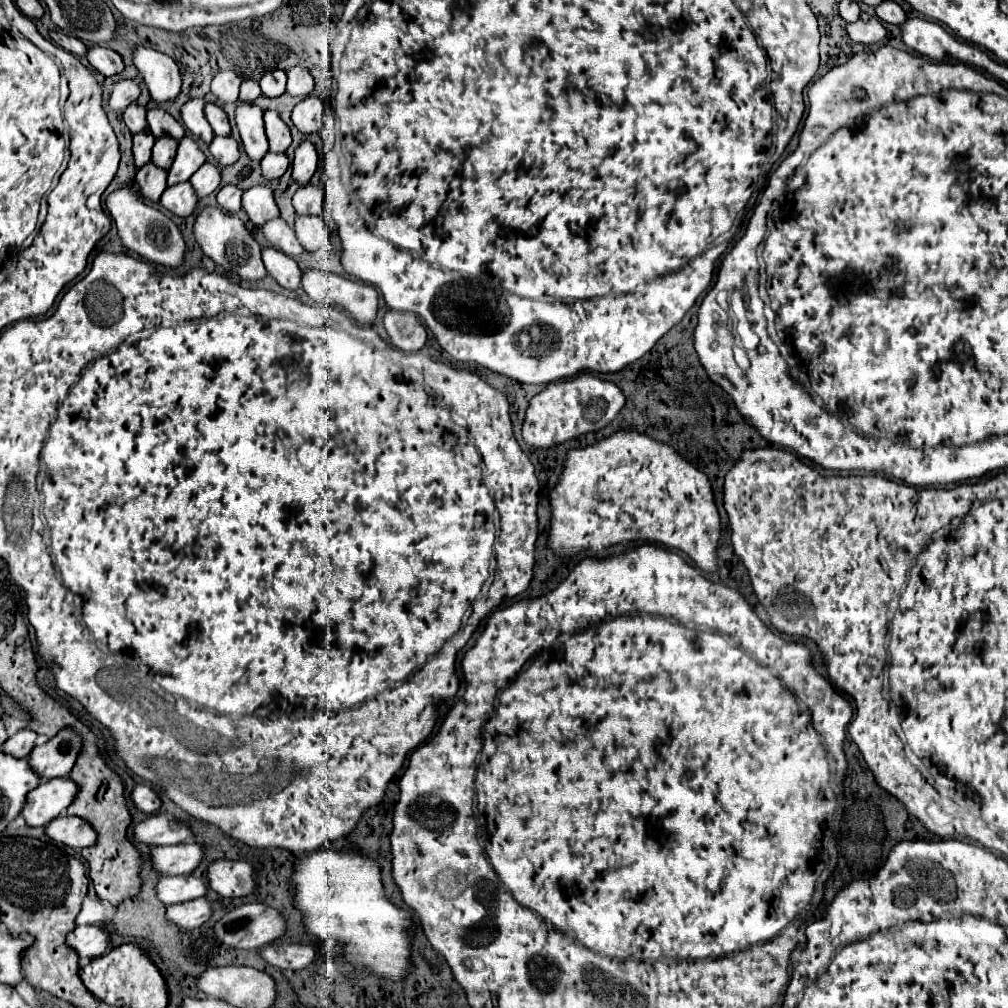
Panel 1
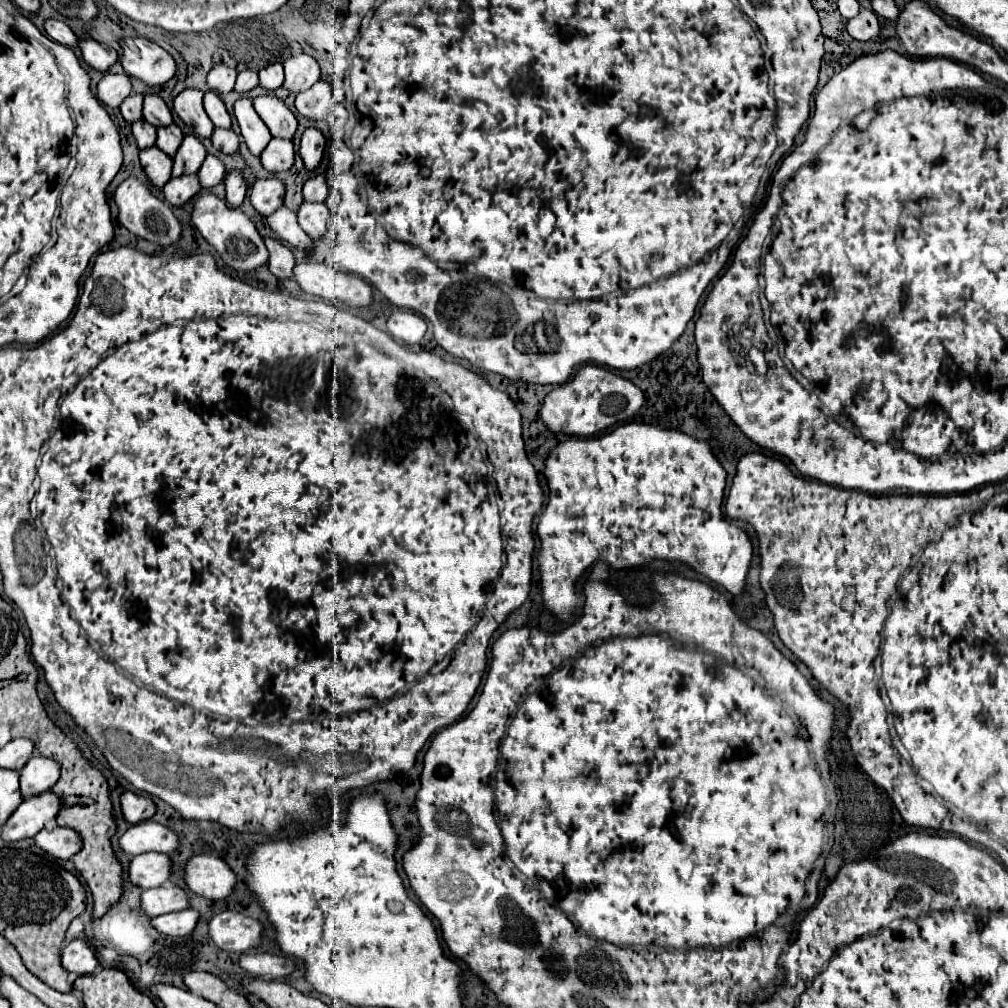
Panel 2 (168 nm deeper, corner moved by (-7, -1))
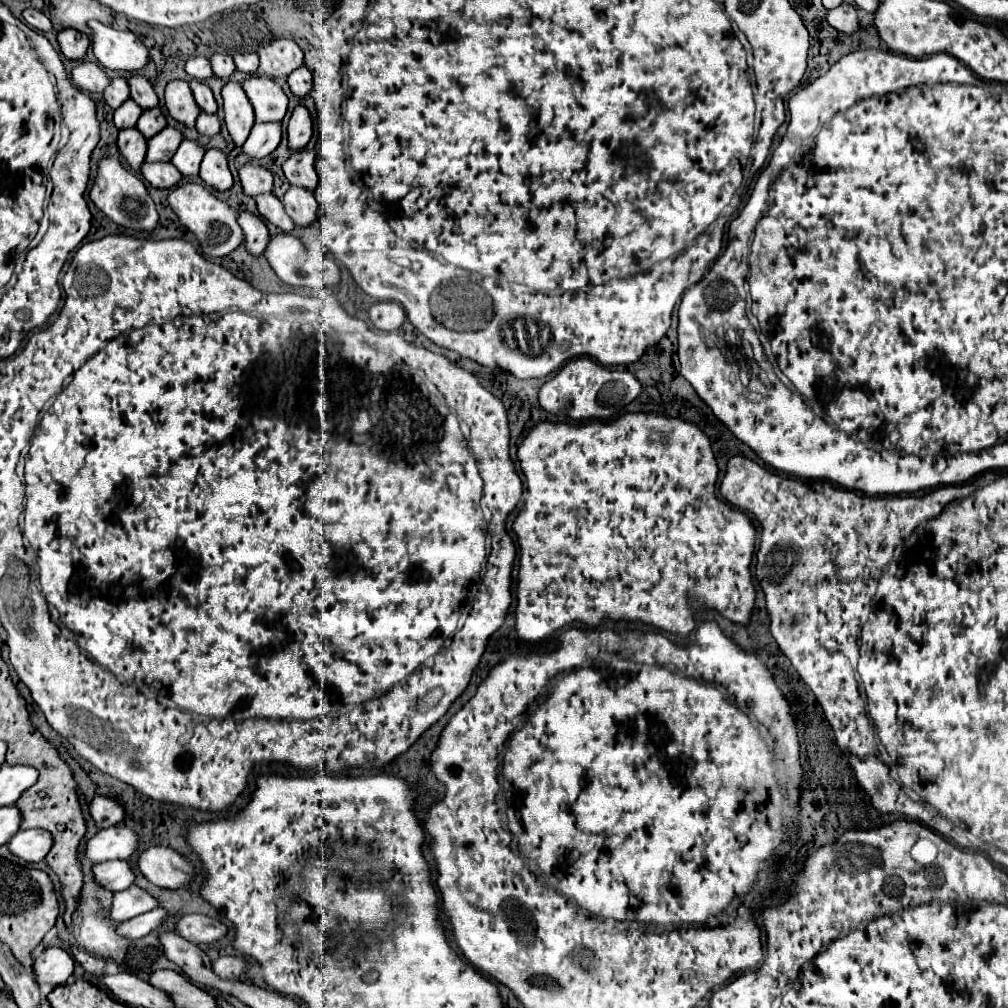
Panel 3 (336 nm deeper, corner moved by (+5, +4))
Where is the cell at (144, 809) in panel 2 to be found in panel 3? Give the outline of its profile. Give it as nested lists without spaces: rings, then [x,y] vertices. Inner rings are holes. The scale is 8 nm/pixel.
[[[95,795],[93,801],[89,803],[89,813],[97,825],[97,829],[107,829],[123,821],[123,807],[109,797]]]

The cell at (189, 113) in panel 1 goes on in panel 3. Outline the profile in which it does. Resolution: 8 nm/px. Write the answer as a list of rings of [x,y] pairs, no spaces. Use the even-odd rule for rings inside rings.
[[[177,79],[177,81],[167,83],[167,87],[165,87],[165,105],[167,105],[169,115],[175,121],[179,121],[187,127],[195,127],[195,119],[201,113],[201,109],[197,107],[197,103],[193,99],[193,93],[191,93],[187,81]]]

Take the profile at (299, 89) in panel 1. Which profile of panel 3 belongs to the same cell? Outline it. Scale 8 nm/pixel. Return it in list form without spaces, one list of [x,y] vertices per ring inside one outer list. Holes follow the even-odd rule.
[[[275,39],[259,49],[259,73],[267,77],[287,77],[303,65],[303,51],[293,39]]]

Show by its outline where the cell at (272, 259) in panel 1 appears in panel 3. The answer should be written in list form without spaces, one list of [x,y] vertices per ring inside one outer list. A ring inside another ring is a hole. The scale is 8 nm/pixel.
[[[239,211],[237,221],[239,221],[241,229],[243,229],[247,251],[253,253],[253,255],[263,255],[263,251],[265,251],[265,247],[269,243],[269,231],[267,231],[263,219],[249,213],[249,211]]]

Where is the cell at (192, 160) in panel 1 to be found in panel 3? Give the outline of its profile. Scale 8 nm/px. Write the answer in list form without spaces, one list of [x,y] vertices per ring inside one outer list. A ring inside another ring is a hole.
[[[165,127],[157,135],[153,135],[153,139],[147,139],[145,161],[149,161],[149,163],[151,161],[171,161],[173,153],[181,141],[183,141],[181,131],[177,131],[175,127]]]

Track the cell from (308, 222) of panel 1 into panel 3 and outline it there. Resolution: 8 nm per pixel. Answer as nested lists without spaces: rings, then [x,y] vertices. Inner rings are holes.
[[[291,185],[283,197],[283,205],[287,215],[295,221],[295,225],[311,225],[317,215],[317,201],[313,191],[305,187]]]

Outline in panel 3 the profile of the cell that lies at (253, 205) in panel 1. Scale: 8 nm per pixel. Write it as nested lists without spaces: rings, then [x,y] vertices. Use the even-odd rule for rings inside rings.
[[[253,163],[239,167],[239,179],[241,179],[243,191],[251,197],[257,197],[257,195],[273,189],[271,173],[259,165],[253,165]]]

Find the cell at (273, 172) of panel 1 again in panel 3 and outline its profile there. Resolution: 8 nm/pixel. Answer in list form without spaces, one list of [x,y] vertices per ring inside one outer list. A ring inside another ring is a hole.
[[[255,123],[247,141],[243,143],[243,151],[253,157],[261,159],[267,157],[281,141],[281,123]]]

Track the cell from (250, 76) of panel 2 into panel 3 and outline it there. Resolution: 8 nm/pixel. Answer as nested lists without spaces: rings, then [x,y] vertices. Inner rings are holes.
[[[215,53],[215,55],[211,55],[209,61],[211,61],[211,69],[213,69],[213,73],[217,77],[225,77],[227,79],[235,71],[235,63],[233,63],[233,59],[229,55]]]

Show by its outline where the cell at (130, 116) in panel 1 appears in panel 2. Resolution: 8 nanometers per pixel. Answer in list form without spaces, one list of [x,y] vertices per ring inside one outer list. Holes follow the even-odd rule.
[[[131,94],[127,100],[123,100],[121,114],[127,122],[141,120],[143,118],[143,96],[141,94]]]

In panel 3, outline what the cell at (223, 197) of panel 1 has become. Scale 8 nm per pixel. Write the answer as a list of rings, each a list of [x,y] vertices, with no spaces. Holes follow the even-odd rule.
[[[207,149],[199,167],[199,177],[217,191],[227,191],[233,185],[231,171],[227,167],[227,155],[219,149]]]

